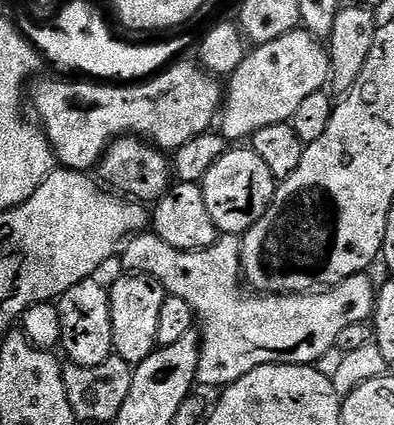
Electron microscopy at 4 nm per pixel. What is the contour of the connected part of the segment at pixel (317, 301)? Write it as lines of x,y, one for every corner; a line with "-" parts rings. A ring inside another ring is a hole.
145,231
128,238
122,249
124,265
128,268
125,270
152,277
164,288
167,296
186,299
186,303
190,303
196,313
200,335
196,379
201,386
233,385
238,379
242,379
242,375
263,365
315,366
319,357
324,357
336,349
336,340
343,329
354,323
368,321
375,314
378,289
375,284
372,286
371,276
363,273
354,275
327,291
295,295
261,295
249,291
242,284
240,243
241,238
237,234
225,233
217,236
216,242
205,249
175,249
154,231

